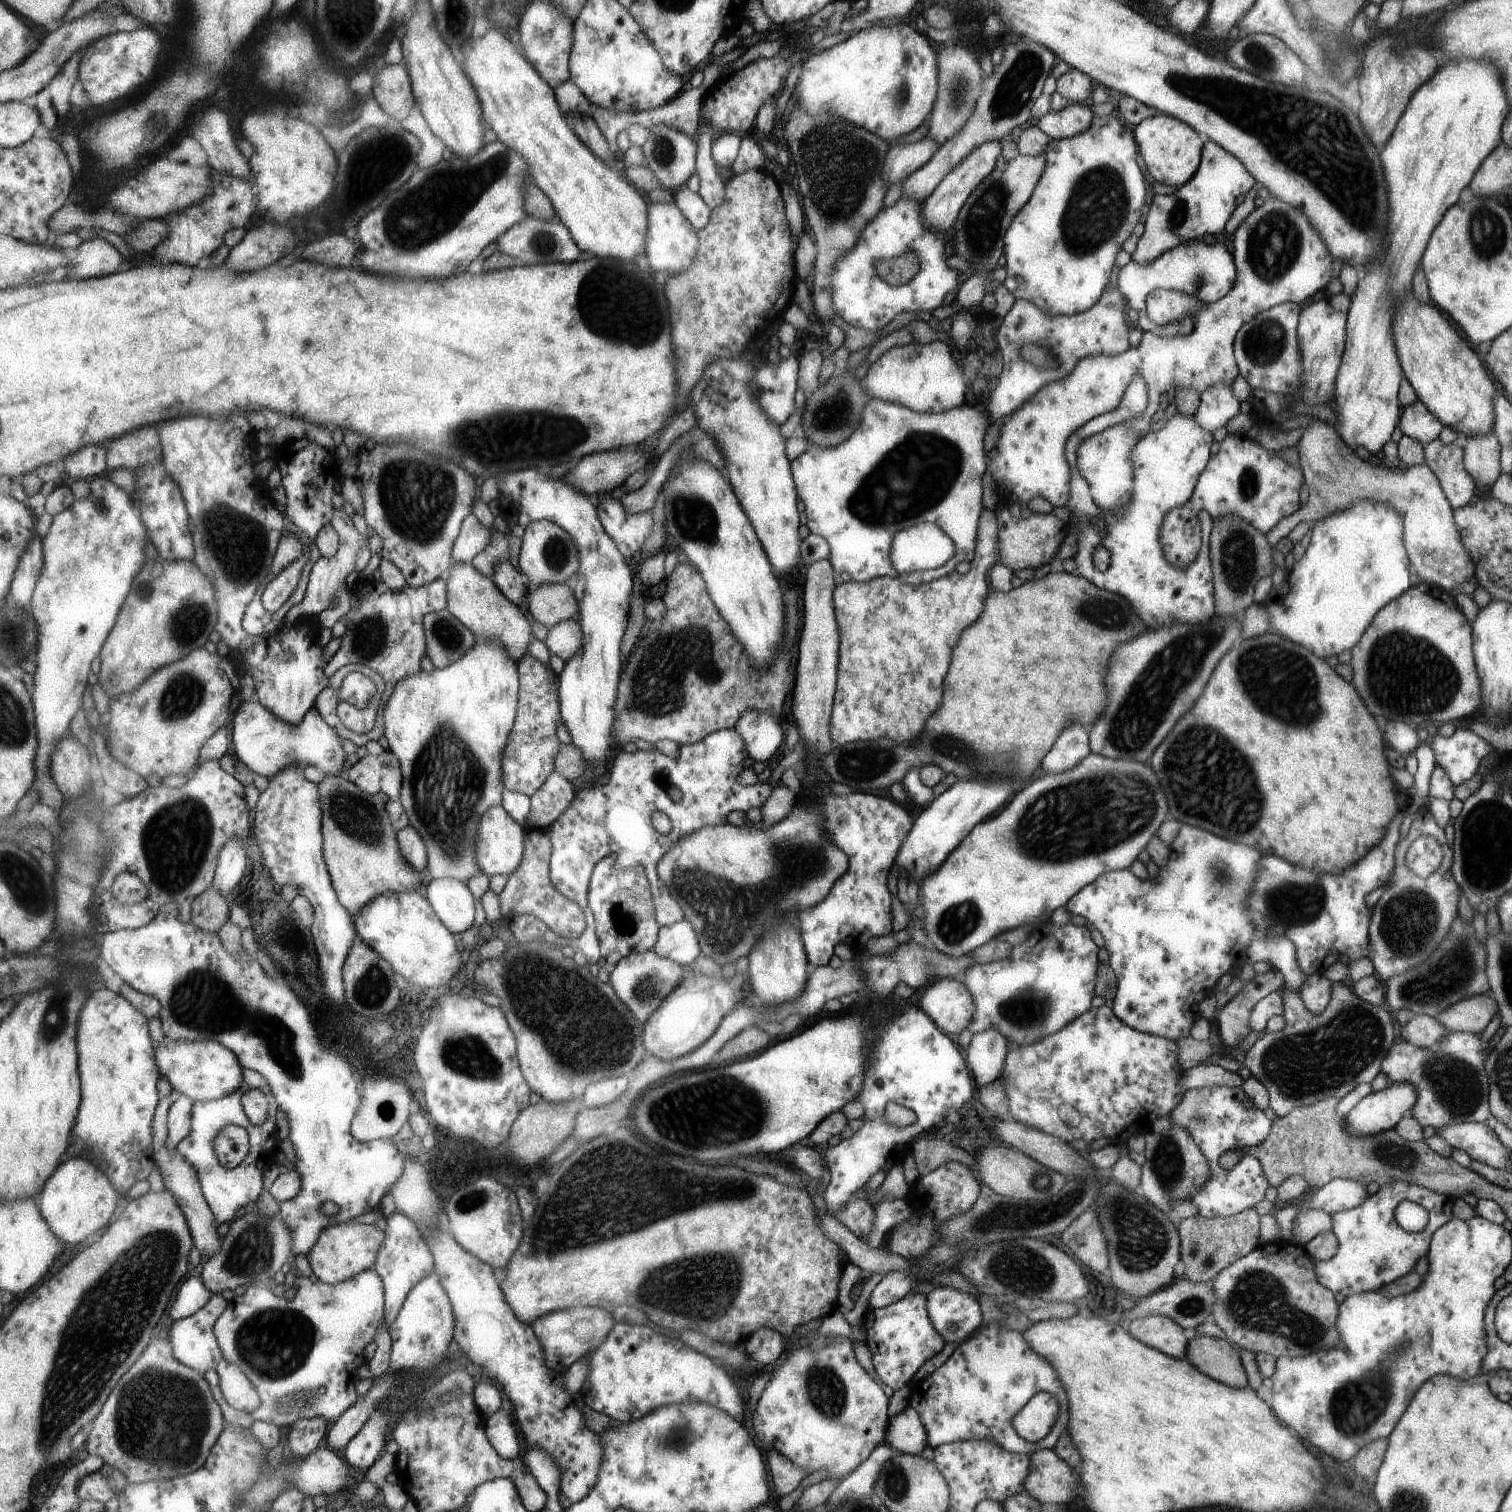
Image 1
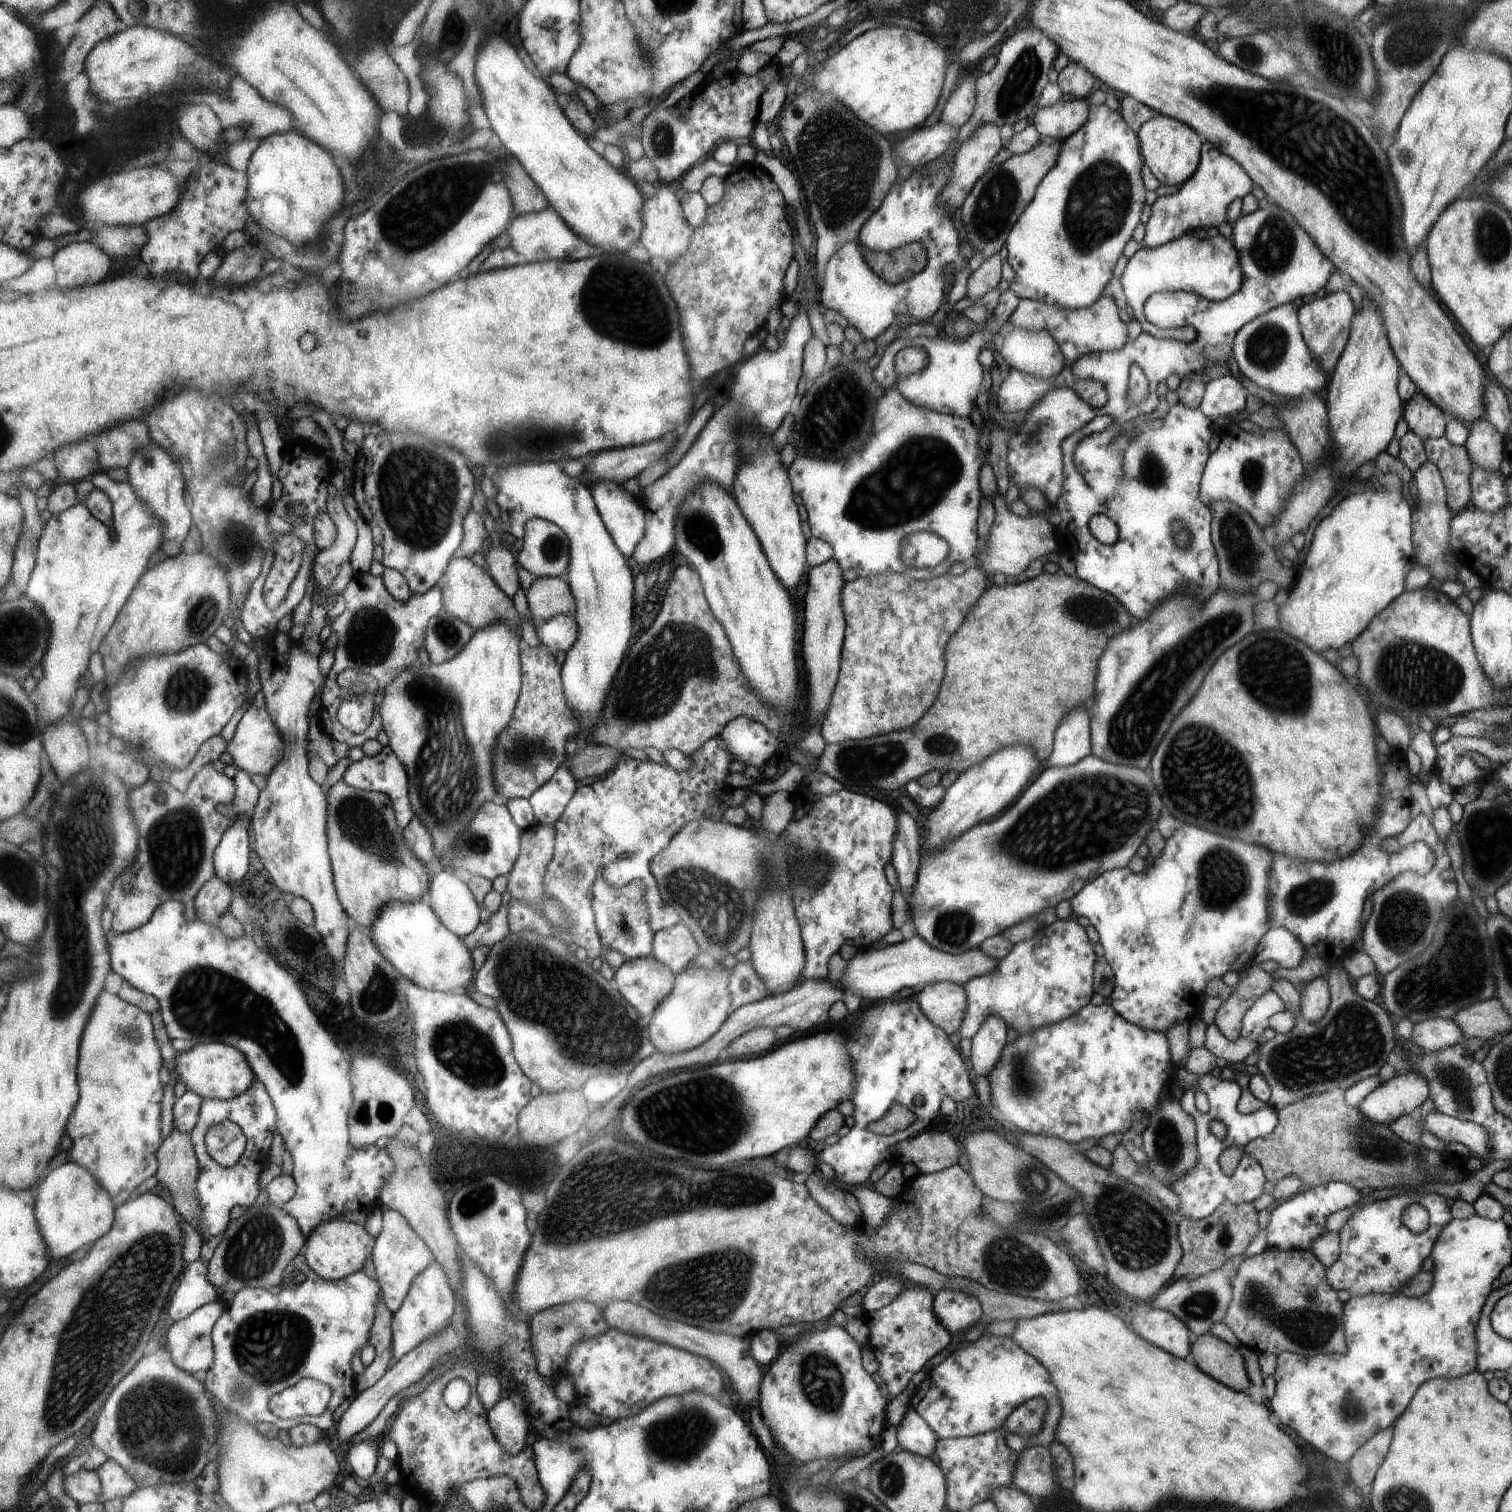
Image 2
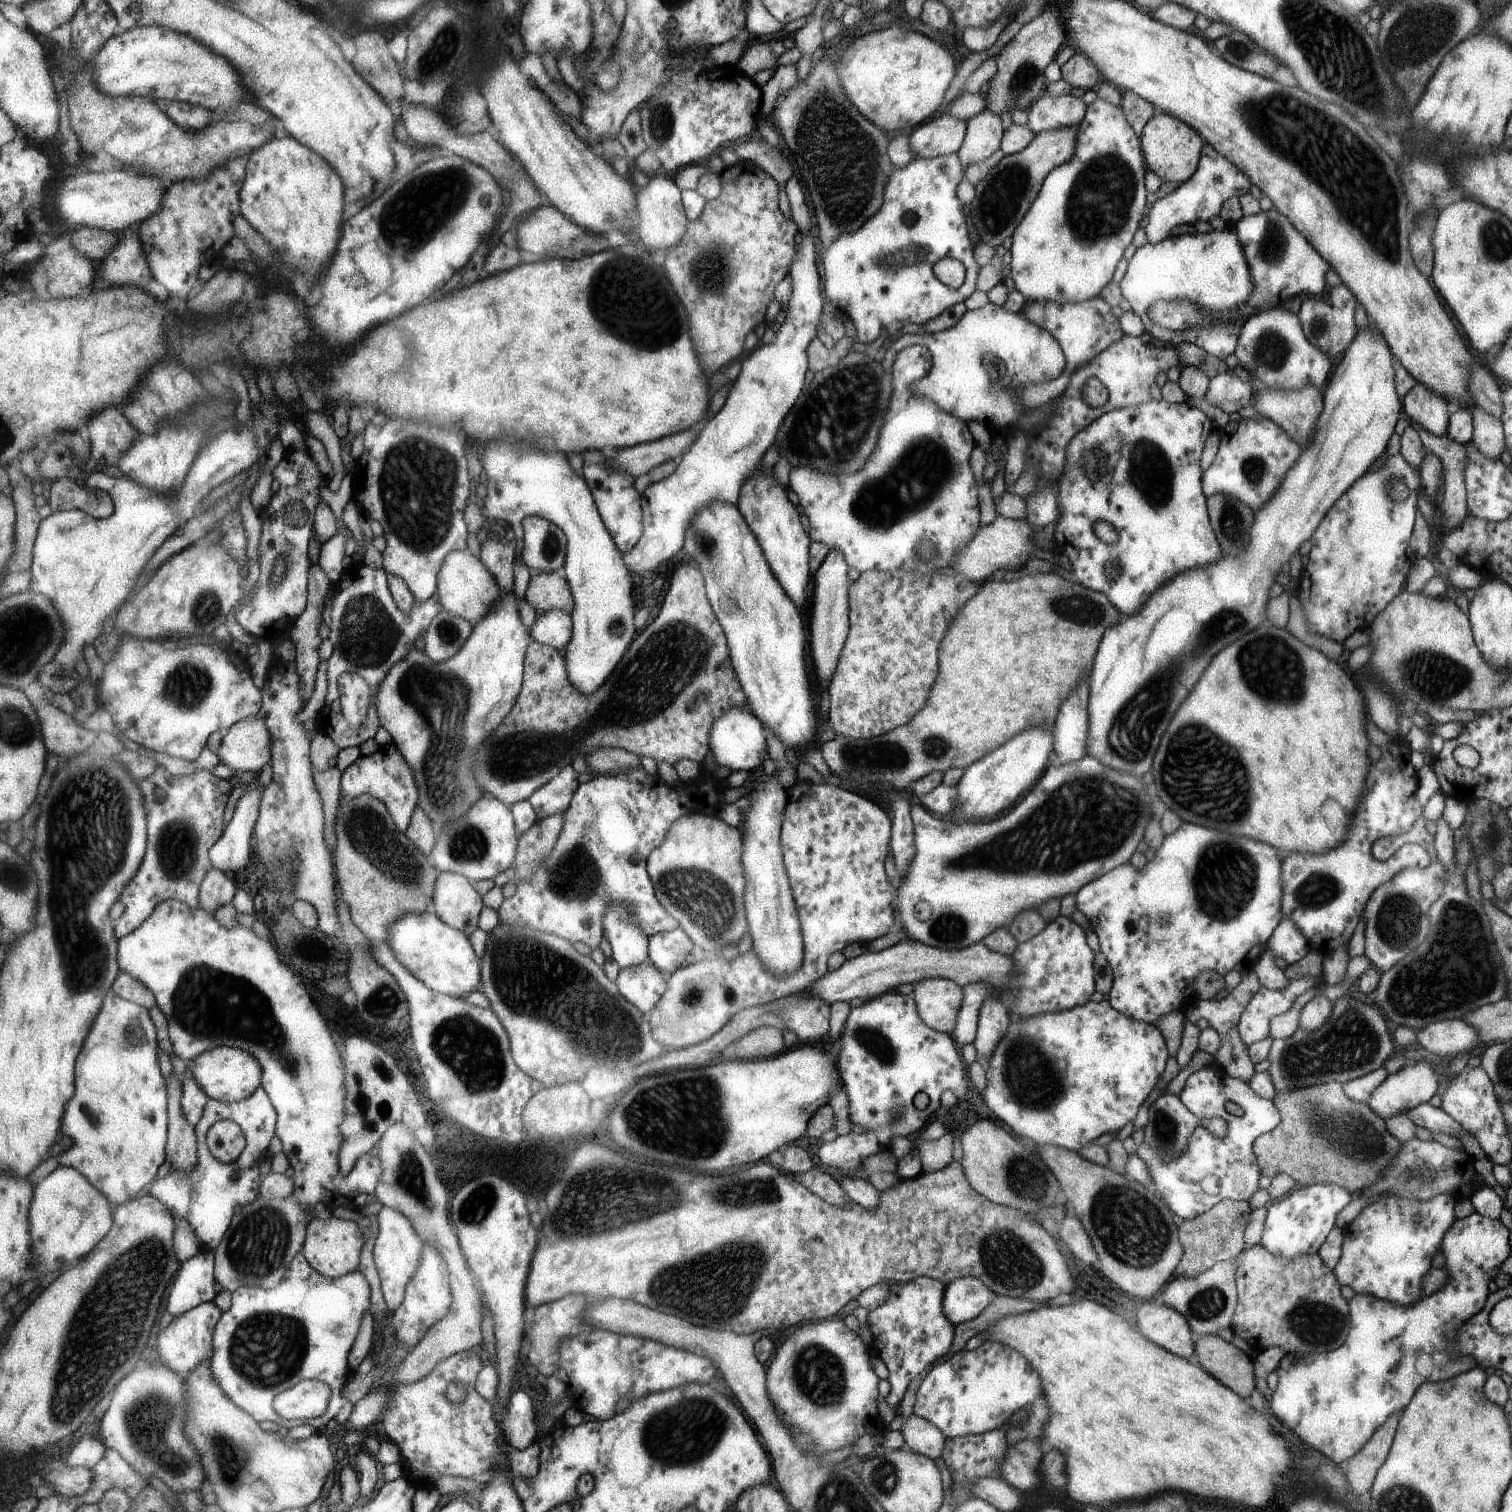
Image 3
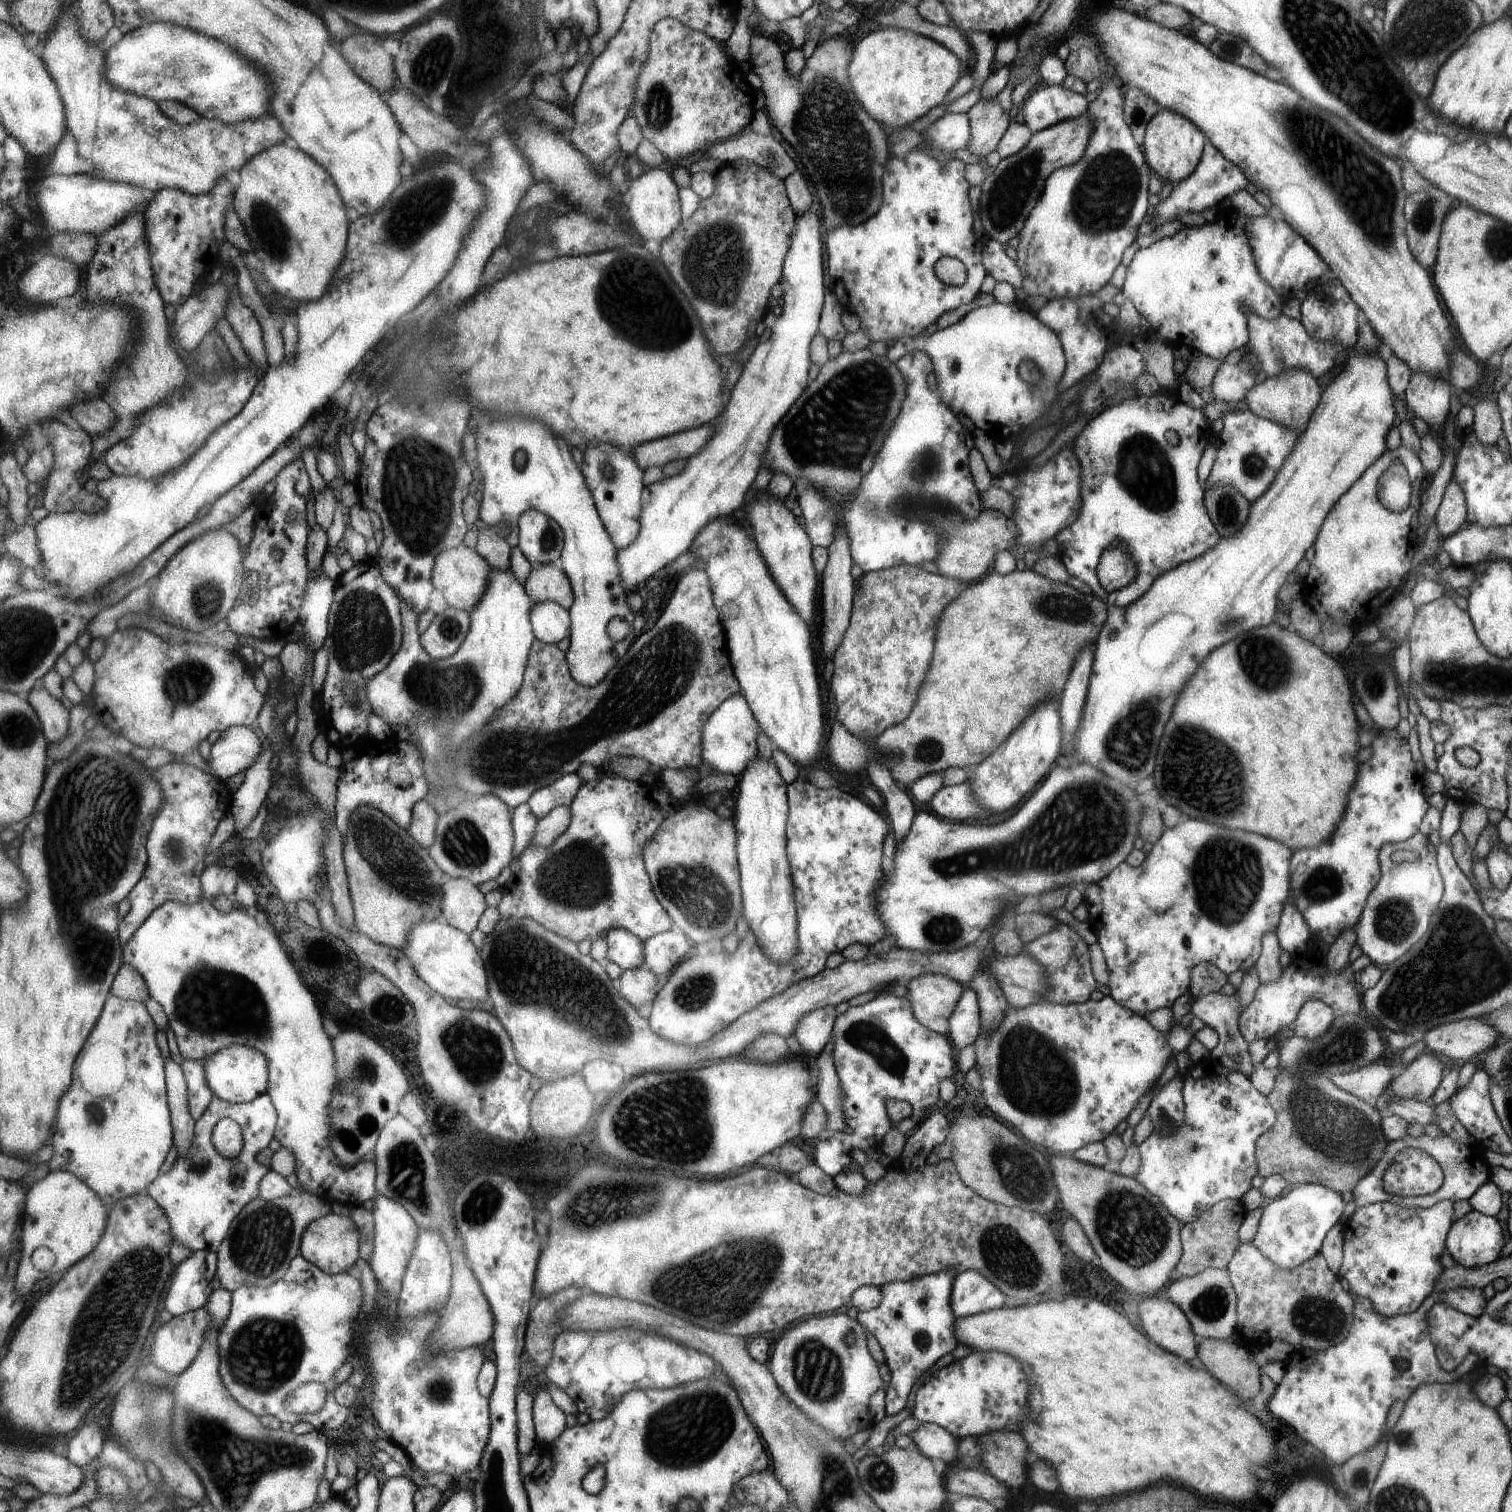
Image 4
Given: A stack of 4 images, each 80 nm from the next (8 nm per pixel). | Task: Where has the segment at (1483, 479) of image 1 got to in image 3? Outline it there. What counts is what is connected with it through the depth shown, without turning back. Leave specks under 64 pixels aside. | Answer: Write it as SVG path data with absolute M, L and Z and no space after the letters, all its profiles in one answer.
M1475 405L1470 411L1472 414L1470 442L1482 455L1490 459L1499 458L1499 454L1506 448L1502 422Z

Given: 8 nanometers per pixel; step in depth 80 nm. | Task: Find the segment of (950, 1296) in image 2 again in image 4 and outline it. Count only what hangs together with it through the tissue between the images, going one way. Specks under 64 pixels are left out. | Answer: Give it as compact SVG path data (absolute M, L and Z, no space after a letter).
M974 1270L957 1273L952 1282L951 1307L955 1320L971 1317L1010 1302L1004 1293Z

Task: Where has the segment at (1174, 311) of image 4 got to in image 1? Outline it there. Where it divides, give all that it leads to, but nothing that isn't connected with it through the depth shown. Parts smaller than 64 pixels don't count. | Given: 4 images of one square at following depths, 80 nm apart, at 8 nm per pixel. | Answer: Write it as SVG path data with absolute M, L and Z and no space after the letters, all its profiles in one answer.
M1191 239L1189 242L1174 246L1171 250L1160 254L1151 264L1138 265L1133 261L1124 264L1118 271L1116 287L1125 295L1129 308L1138 312L1136 322L1142 331L1149 331L1158 337L1187 336L1195 328L1193 317L1182 316L1176 321L1166 325L1157 325L1147 315L1144 302L1151 292L1156 289L1173 289L1186 295L1195 297L1195 300L1204 305L1219 301L1221 297L1232 289L1236 280L1236 267L1232 254L1227 252L1224 244L1216 242L1215 245L1207 245L1202 239Z

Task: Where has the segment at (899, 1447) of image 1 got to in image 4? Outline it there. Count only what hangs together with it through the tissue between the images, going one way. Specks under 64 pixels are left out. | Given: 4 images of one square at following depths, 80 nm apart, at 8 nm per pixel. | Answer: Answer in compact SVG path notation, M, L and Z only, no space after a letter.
M920 1423L907 1435L919 1451L927 1458L934 1458L944 1467L957 1463L957 1439L944 1428L933 1423Z

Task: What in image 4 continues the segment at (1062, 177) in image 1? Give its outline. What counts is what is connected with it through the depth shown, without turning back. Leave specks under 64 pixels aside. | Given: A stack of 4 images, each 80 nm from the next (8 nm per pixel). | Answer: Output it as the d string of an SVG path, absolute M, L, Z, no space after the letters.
M1100 51L1096 54L1097 61L1102 65L1103 78L1106 81L1106 87L1104 89L1099 89L1095 100L1088 104L1088 115L1090 116L1092 126L1092 131L1088 136L1088 144L1085 145L1083 154L1073 162L1073 164L1057 168L1049 174L1047 180L1043 184L1043 190L1039 200L1036 202L1036 205L1033 206L1031 212L1028 214L1027 220L1024 222L1023 228L1025 228L1025 230L1022 228L1021 232L1018 234L1018 245L1015 249L1017 257L1013 262L1017 265L1017 268L1023 276L1023 279L1021 279L1020 282L1020 288L1025 291L1025 294L1027 295L1043 296L1047 301L1059 297L1074 299L1077 297L1084 297L1085 295L1092 295L1093 292L1097 292L1101 286L1105 286L1111 278L1115 267L1119 264L1119 260L1121 260L1121 252L1135 240L1137 228L1139 228L1139 224L1143 222L1143 216L1145 216L1145 210L1147 210L1147 196L1149 196L1149 194L1147 194L1147 180L1149 180L1150 168L1147 168L1147 164L1145 164L1145 160L1143 160L1144 154L1141 154L1139 146L1137 146L1133 135L1129 132L1129 127L1125 124L1122 109L1123 92L1121 91L1121 88L1118 88L1113 84L1110 78L1111 72L1107 67L1103 54Z

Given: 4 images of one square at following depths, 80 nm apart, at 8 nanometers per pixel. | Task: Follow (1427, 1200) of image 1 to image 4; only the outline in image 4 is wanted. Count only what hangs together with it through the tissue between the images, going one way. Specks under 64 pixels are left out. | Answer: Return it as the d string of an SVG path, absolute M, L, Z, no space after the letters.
M1443 1199L1437 1201L1431 1206L1428 1206L1427 1208L1404 1207L1389 1201L1381 1201L1362 1207L1357 1207L1352 1215L1343 1223L1342 1261L1337 1272L1339 1277L1347 1280L1349 1292L1353 1295L1353 1297L1368 1298L1371 1302L1373 1302L1374 1311L1377 1311L1382 1315L1400 1315L1414 1311L1421 1304L1421 1302L1424 1301L1424 1298L1427 1298L1427 1295L1429 1295L1429 1293L1432 1291L1433 1281L1437 1280L1438 1274L1441 1272L1441 1264L1437 1262L1437 1256L1439 1256L1439 1252L1441 1252L1441 1242L1445 1240L1445 1234L1448 1234L1447 1228L1451 1228L1452 1222L1455 1219L1455 1214L1453 1214L1453 1206L1453 1202Z

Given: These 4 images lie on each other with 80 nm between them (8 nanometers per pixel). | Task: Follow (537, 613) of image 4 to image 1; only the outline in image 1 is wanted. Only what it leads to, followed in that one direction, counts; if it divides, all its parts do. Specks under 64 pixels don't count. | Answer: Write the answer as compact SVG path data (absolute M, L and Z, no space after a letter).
M563 621L548 629L545 645L550 653L559 656L565 663L584 645L584 630L580 622Z

